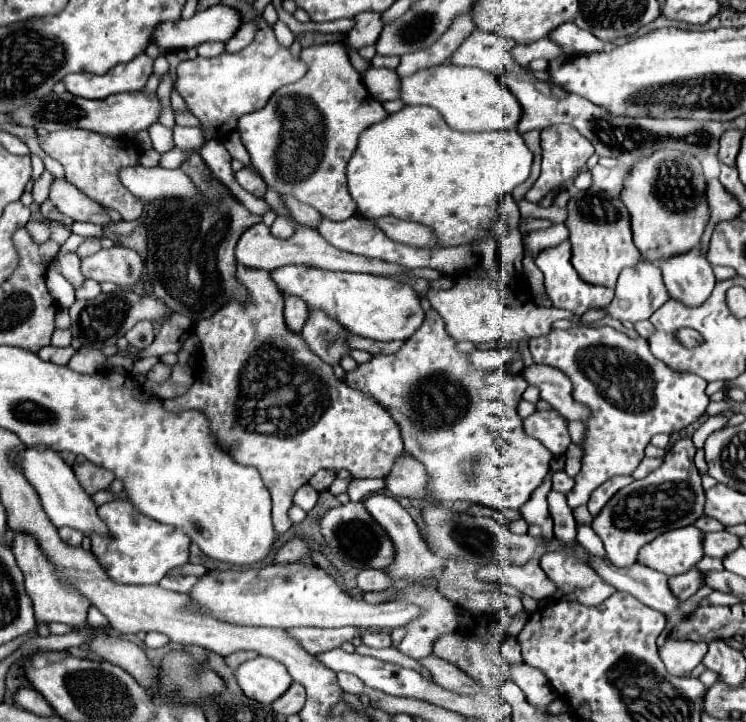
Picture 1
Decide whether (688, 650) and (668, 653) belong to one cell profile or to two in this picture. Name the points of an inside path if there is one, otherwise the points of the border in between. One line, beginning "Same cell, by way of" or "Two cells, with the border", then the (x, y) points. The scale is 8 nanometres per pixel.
Same cell, by way of (678, 653)

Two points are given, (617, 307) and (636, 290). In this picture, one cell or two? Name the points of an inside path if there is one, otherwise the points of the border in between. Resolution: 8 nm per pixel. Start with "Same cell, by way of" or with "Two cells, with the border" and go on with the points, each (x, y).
Same cell, by way of (629, 313), (636, 303)

